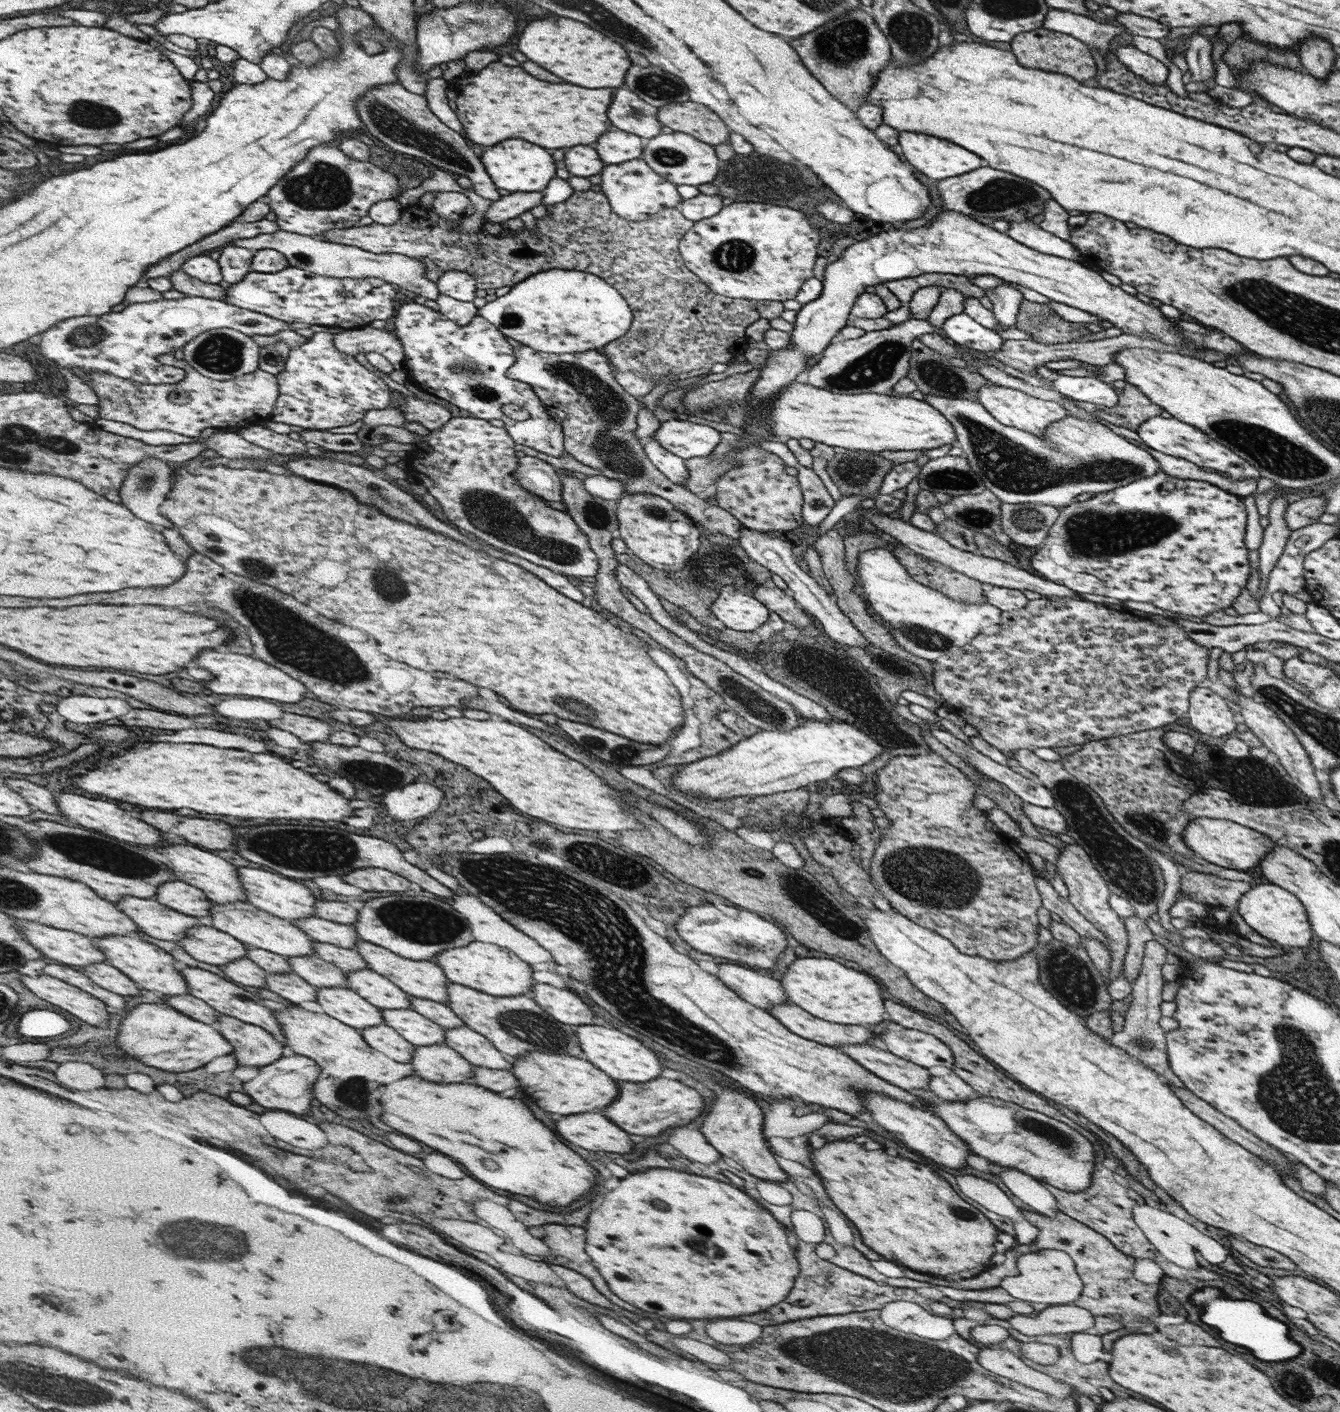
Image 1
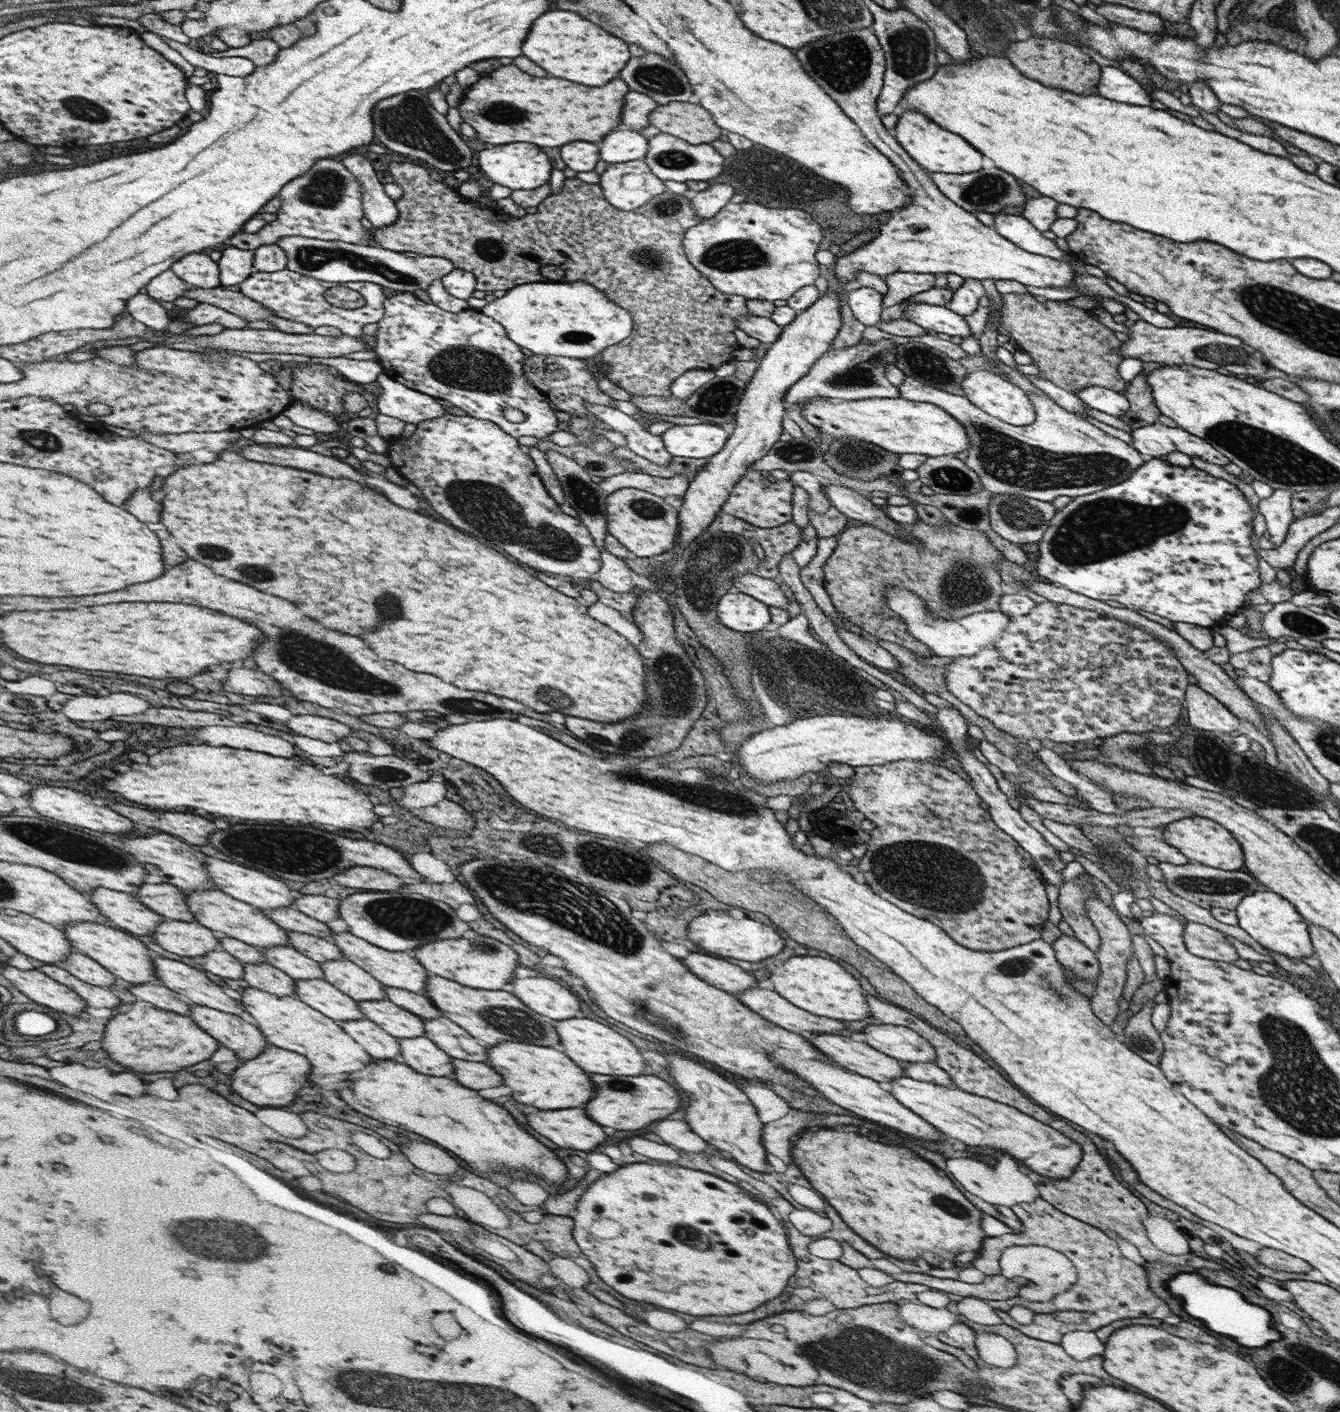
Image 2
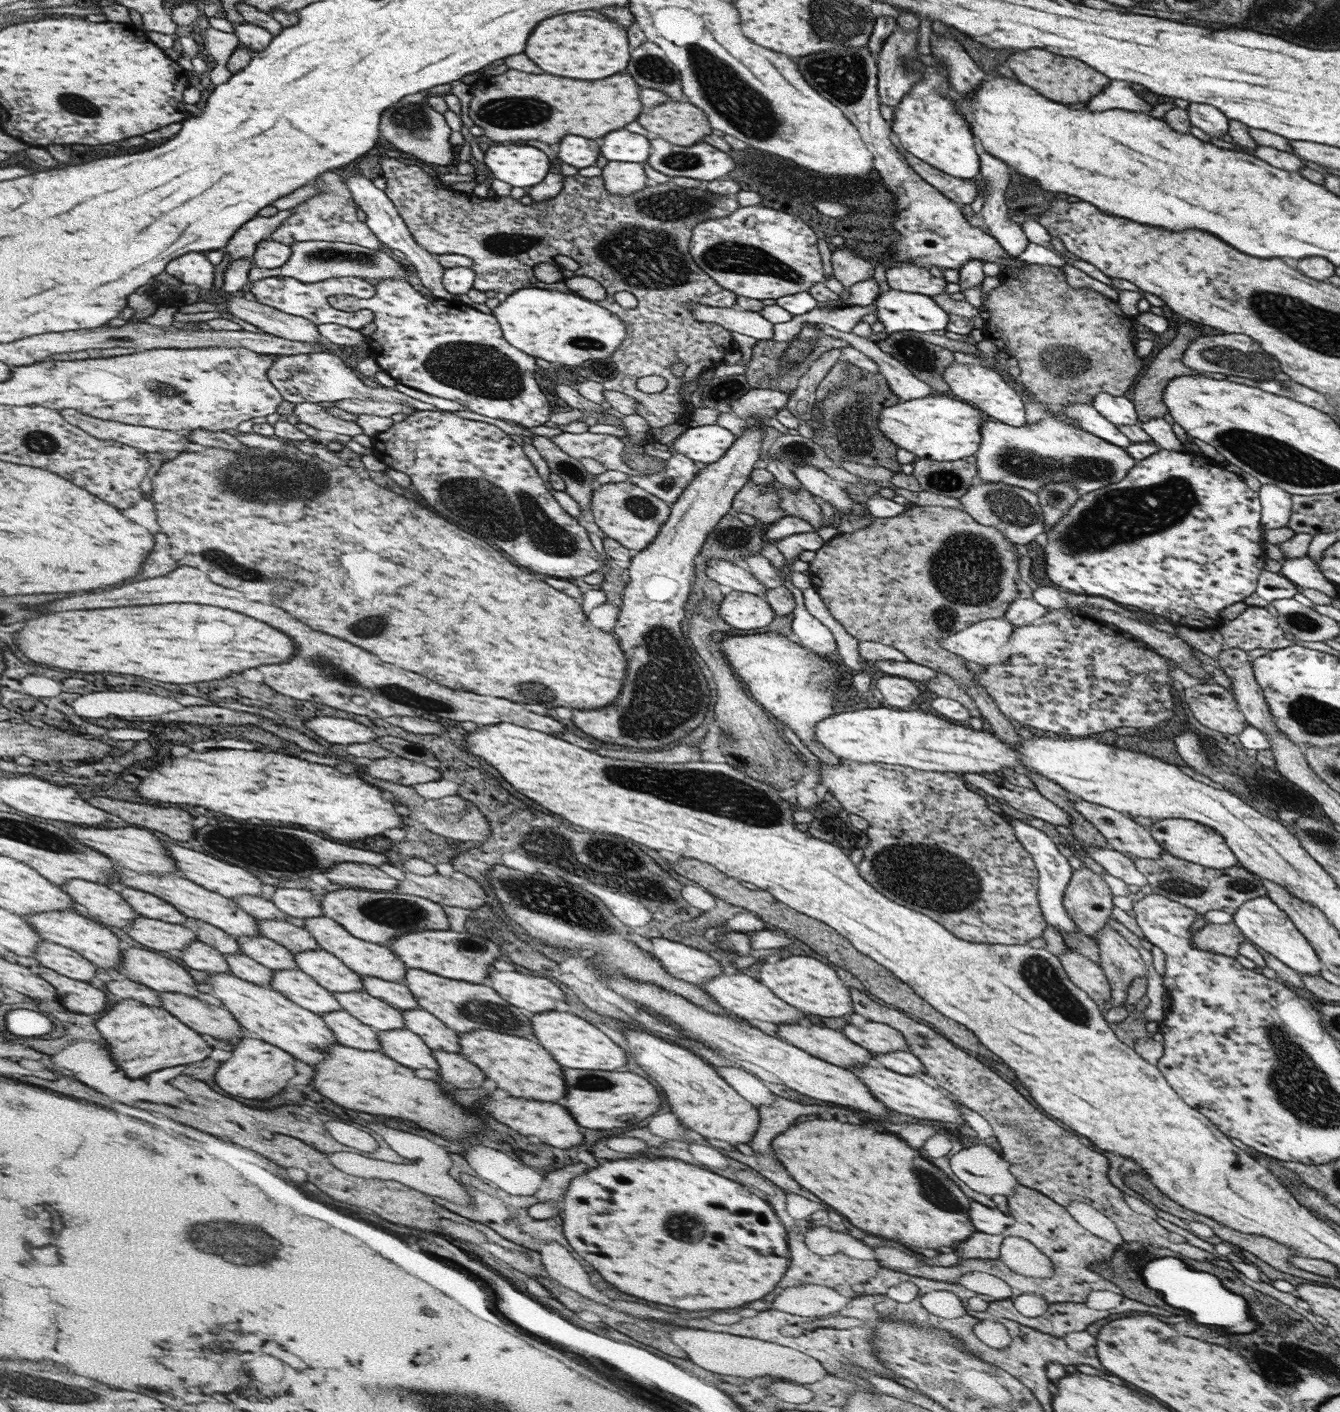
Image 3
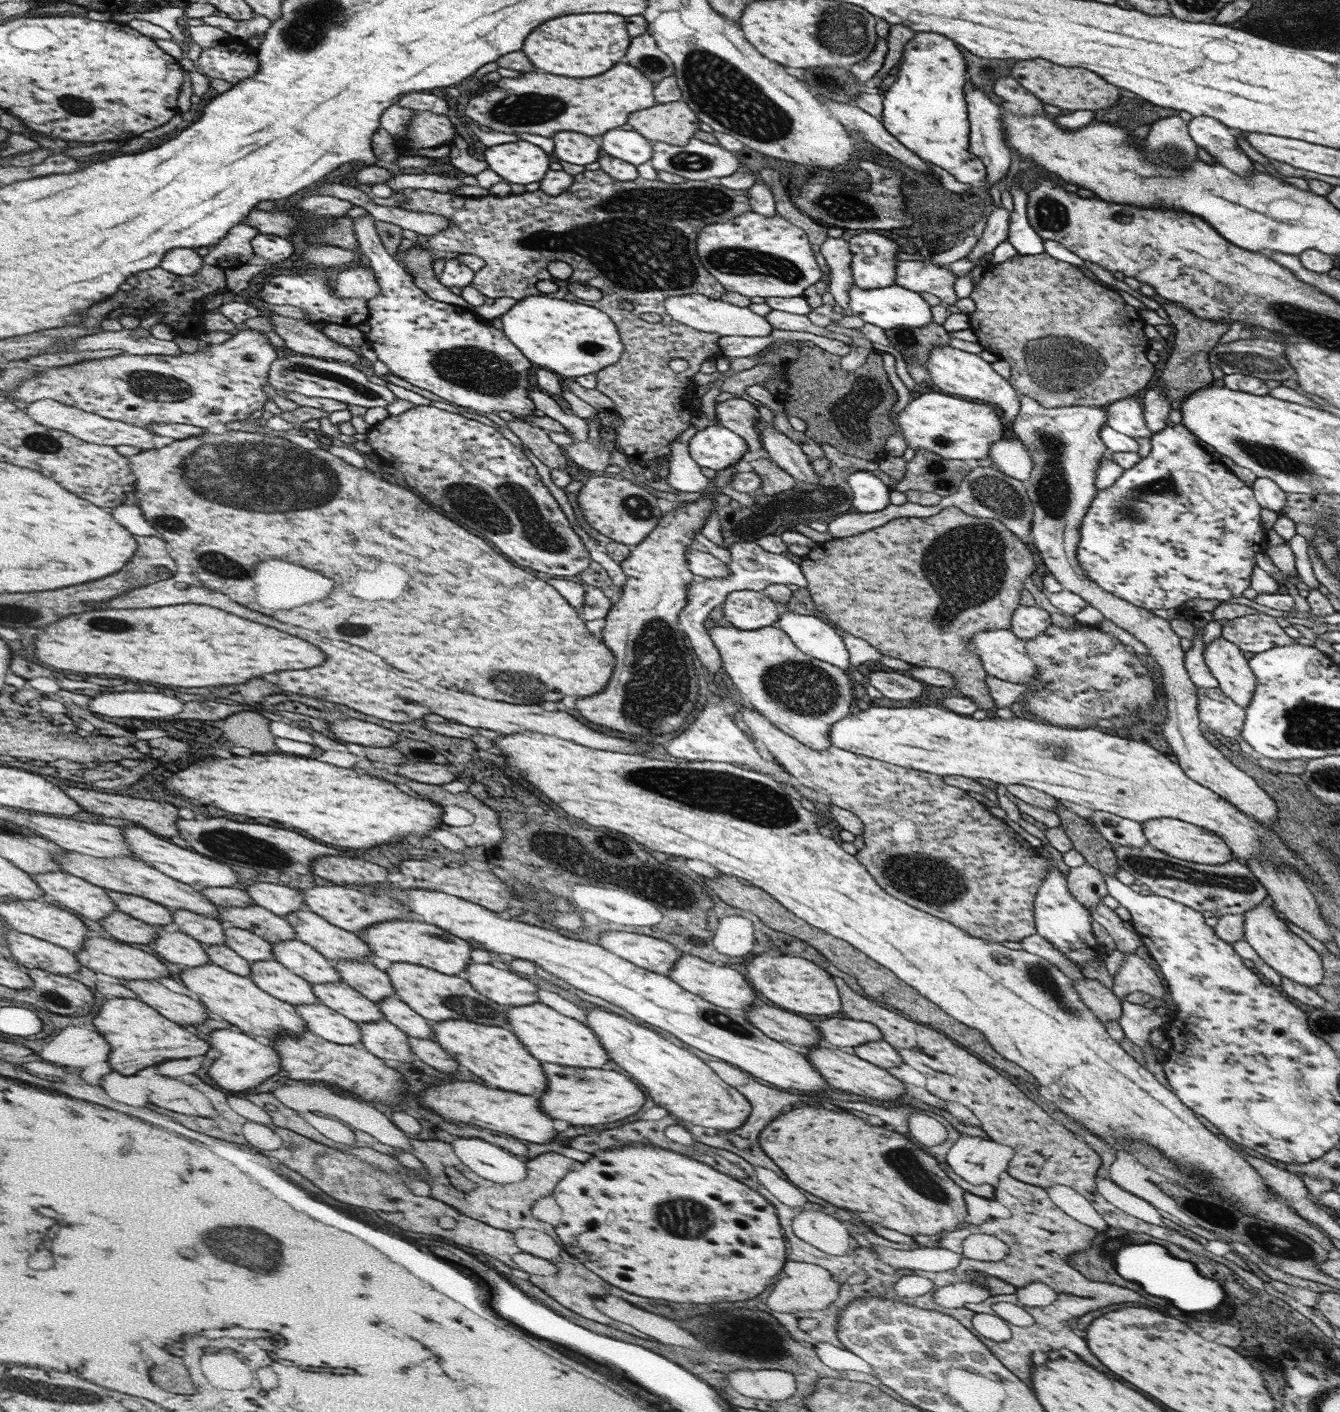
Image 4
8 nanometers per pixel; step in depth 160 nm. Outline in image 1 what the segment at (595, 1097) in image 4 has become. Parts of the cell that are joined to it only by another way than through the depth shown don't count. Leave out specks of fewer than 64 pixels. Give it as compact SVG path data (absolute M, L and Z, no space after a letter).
M656 1078L652 1082L620 1082L620 1098L608 1106L608 1110L602 1110L602 1114L608 1114L616 1126L624 1126L626 1132L638 1134L638 1136L658 1136L660 1132L674 1128L674 1126L684 1126L690 1120L698 1118L706 1110L704 1098L688 1088L686 1084L678 1080L668 1080L668 1078Z

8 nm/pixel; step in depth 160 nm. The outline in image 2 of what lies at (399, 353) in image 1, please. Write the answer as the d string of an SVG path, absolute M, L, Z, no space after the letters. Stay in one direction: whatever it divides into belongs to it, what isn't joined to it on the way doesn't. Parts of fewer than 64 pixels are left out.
M224 329L218 334L196 336L186 342L182 347L195 347L197 350L205 350L207 346L213 348L225 348L225 350L240 350L240 352L264 352L264 354L302 354L302 356L317 356L320 358L338 358L350 352L370 350L366 342L361 338L354 338L343 334L342 336L320 336L316 333L288 334L276 329Z

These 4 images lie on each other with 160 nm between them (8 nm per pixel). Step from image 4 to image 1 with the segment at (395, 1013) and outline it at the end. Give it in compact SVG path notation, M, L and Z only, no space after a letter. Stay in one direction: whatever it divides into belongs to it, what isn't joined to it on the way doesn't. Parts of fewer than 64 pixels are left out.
M466 1025L447 1028L445 1045L453 1048L473 1066L510 1070L511 1058L500 1052L483 1034Z

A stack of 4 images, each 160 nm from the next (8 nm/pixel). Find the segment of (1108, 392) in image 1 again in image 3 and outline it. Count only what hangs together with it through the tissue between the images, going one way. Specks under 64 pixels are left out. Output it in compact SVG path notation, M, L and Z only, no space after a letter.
M1104 392L1098 393L1093 399L1092 406L1108 422L1116 426L1139 427L1135 404L1126 396L1112 396Z

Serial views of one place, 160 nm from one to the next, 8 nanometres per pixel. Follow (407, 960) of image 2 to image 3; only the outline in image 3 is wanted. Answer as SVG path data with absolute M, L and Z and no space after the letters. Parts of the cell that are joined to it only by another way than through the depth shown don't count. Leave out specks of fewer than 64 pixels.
M326 915L305 918L303 927L310 931L310 934L313 934L316 943L320 945L320 949L336 955L336 958L346 963L352 971L356 971L356 974L360 976L375 976L387 981L405 984L408 968L406 964L395 955L395 952L392 952L391 948L355 938L355 935L340 923L337 923L335 919L328 918Z

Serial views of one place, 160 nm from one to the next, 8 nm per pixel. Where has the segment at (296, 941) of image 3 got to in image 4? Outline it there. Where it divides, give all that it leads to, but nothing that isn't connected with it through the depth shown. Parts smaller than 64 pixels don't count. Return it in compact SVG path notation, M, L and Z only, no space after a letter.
M258 905L219 907L219 921L227 926L243 928L263 940L276 944L284 940L298 940L293 926L285 919Z

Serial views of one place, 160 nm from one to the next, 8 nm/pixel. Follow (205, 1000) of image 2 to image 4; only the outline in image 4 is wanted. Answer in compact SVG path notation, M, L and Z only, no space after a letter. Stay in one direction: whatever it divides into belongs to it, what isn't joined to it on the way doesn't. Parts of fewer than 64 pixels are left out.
M90 938L85 945L86 950L77 955L83 967L92 971L131 981L158 980L170 975L168 968L156 956L146 954L144 949L134 944Z

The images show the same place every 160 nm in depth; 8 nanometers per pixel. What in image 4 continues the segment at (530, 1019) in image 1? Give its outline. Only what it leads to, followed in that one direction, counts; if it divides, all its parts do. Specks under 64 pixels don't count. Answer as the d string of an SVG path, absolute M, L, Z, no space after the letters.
M409 962L392 963L385 973L390 977L396 996L430 1022L464 1019L483 1025L501 1026L509 1030L508 1007L480 994L462 976L442 974L439 971Z

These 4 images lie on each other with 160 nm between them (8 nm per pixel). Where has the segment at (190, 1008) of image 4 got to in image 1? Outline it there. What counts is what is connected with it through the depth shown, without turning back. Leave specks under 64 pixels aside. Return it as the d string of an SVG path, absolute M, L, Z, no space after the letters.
M220 1015L214 1027L234 1046L240 1066L270 1065L282 1057L282 1044L264 1027L242 1022L232 1015Z

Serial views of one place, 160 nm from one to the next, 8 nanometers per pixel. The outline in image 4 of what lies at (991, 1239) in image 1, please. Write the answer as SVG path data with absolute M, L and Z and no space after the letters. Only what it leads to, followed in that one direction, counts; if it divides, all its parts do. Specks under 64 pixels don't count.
M794 1108L770 1122L768 1128L762 1130L759 1140L764 1152L780 1166L792 1184L812 1192L818 1198L824 1198L838 1208L856 1212L862 1220L878 1222L884 1228L894 1228L908 1236L942 1235L947 1233L944 1230L952 1232L954 1228L966 1224L967 1208L963 1187L956 1186L946 1176L948 1172L938 1166L936 1158L932 1158L927 1150L920 1150L905 1134L872 1126L866 1120L852 1116L850 1112L834 1112L826 1108Z

